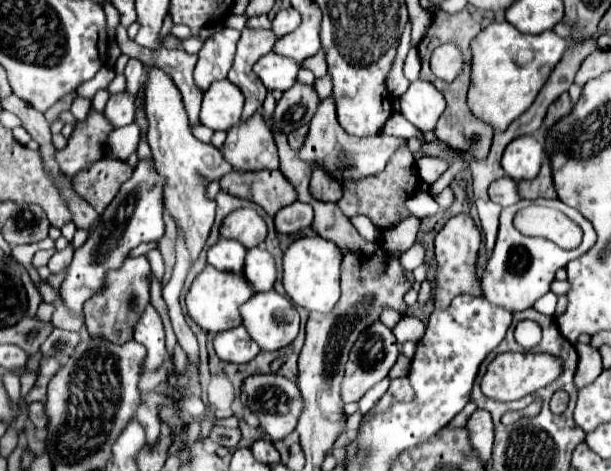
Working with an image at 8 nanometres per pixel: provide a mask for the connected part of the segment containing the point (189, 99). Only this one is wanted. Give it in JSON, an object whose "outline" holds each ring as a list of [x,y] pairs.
{"outline":[[[118,26],[116,32],[116,41],[120,44],[120,50],[126,56],[134,56],[140,58],[144,64],[156,64],[160,66],[176,84],[176,88],[182,94],[182,102],[190,120],[190,128],[194,128],[196,124],[200,124],[200,102],[202,102],[202,92],[196,88],[194,82],[194,66],[196,66],[196,56],[186,54],[184,50],[174,50],[174,48],[160,48],[156,52],[152,52],[150,48],[140,48],[138,44],[130,40],[127,29]]]}

